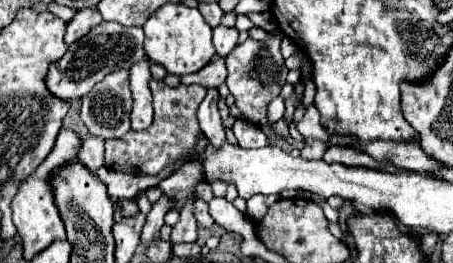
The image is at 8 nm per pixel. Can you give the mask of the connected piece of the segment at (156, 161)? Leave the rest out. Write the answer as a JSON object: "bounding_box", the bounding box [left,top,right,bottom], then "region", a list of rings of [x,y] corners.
{"bounding_box":[106,80,208,176],"region":[[[150,80],[150,90],[154,98],[154,122],[142,132],[128,132],[124,138],[106,140],[106,166],[116,172],[134,176],[156,176],[164,166],[174,164],[180,156],[194,148],[196,136],[200,132],[196,110],[204,100],[208,88],[204,86],[176,86],[170,88],[160,80]]]}

